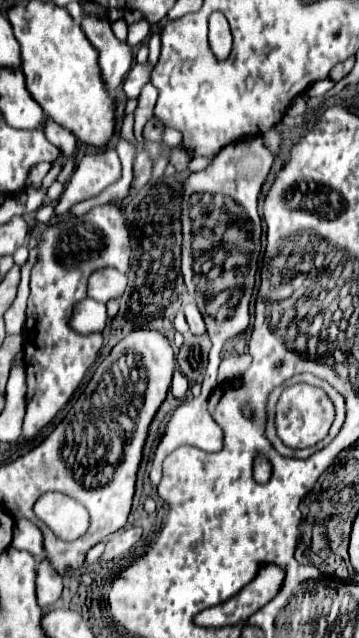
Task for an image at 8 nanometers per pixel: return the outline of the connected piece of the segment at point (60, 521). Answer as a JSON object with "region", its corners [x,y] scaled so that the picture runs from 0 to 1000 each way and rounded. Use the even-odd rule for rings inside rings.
{"region":[[[136,771],[131,781],[114,777],[97,787],[97,806],[181,850],[203,850],[237,837],[248,824],[242,799],[203,781],[164,771]]]}

